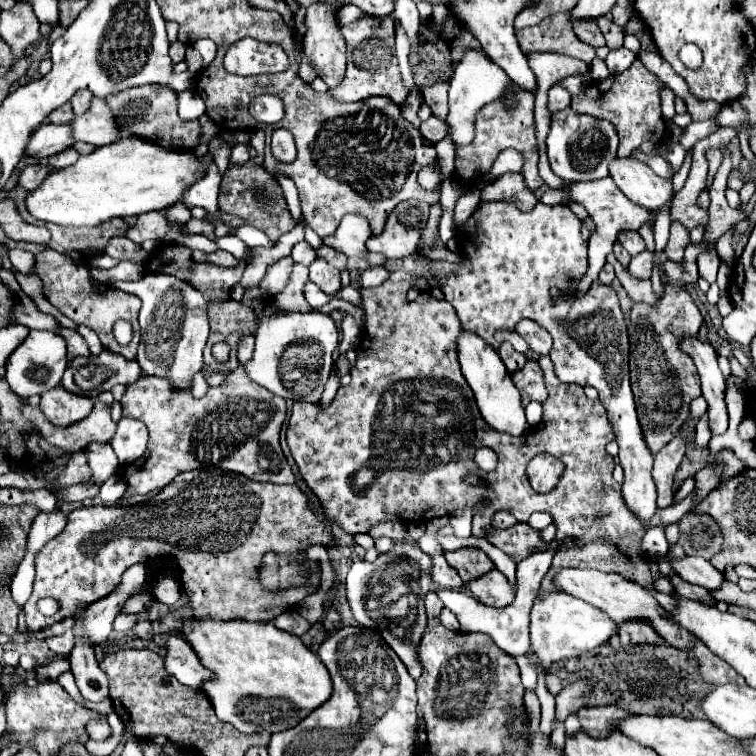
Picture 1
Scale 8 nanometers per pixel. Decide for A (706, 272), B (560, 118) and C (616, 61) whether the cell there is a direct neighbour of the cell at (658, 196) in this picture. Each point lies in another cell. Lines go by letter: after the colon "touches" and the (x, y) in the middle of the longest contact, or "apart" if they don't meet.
A: apart
B: touches (609, 165)
C: apart

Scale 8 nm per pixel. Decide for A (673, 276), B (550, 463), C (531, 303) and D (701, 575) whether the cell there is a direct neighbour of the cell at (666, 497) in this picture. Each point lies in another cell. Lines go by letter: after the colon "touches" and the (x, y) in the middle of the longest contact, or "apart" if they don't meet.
A: touches (669, 441)
B: apart
C: touches (654, 480)
D: apart

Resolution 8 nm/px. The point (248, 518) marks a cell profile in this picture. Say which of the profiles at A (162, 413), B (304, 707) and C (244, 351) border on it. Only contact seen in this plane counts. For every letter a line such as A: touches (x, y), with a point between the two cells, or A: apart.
A: touches (230, 471)
B: touches (231, 619)
C: apart

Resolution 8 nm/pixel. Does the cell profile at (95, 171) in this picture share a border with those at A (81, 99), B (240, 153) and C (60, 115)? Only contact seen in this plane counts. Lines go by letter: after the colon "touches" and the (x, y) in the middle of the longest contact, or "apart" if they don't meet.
A: apart
B: apart
C: apart

